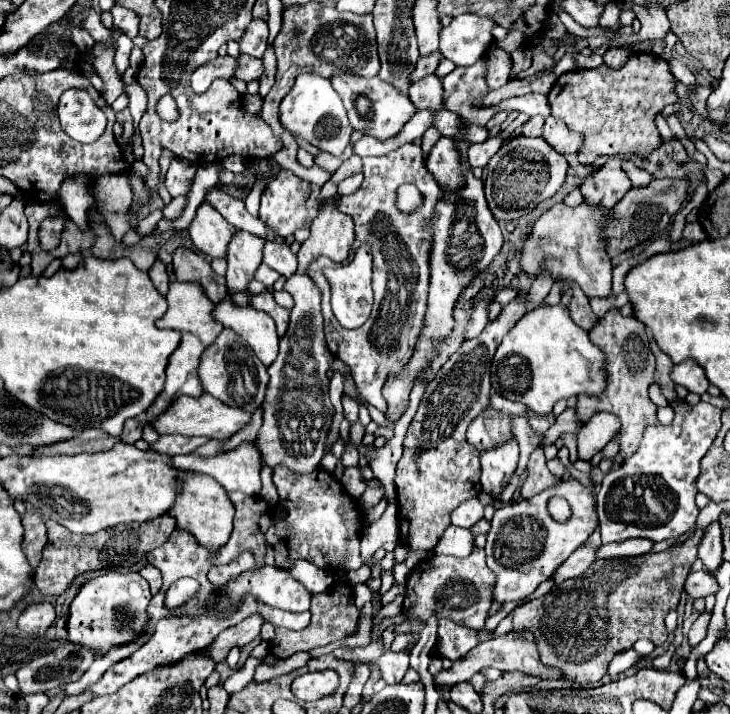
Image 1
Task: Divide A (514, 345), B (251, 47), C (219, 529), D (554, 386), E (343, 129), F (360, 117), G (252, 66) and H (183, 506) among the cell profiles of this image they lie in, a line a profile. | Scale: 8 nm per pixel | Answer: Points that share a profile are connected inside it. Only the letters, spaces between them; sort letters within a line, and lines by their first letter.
A D
B
C H
E
F
G

